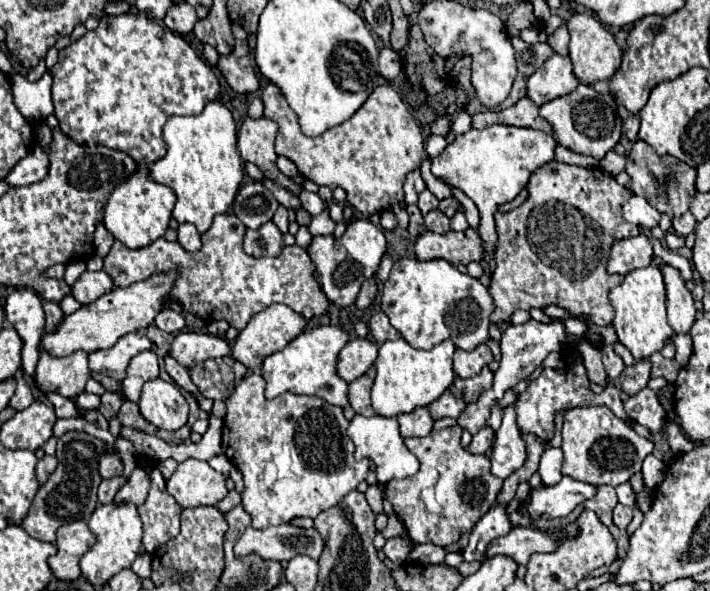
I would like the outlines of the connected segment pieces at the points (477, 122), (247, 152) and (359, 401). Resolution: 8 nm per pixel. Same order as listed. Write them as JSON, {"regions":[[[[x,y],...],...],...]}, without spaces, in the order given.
{"regions":[[[[520,98],[514,106],[500,110],[500,112],[480,112],[474,116],[472,126],[474,128],[486,128],[492,124],[508,124],[508,126],[524,126],[524,128],[538,128],[546,134],[552,134],[552,126],[538,114],[538,106],[528,98]]],[[[244,116],[238,128],[238,152],[242,160],[256,164],[266,178],[278,182],[282,188],[298,194],[300,188],[292,184],[290,178],[278,172],[276,168],[276,152],[274,152],[274,138],[278,134],[278,124],[268,118],[252,118]]],[[[366,374],[348,386],[350,406],[356,410],[356,414],[362,414],[362,416],[374,416],[376,414],[372,408],[372,402],[370,402],[370,390],[372,390],[372,380]]]]}

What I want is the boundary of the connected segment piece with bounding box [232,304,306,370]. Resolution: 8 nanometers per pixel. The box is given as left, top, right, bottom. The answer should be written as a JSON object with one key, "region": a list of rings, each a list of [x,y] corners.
{"region":[[[272,304],[266,310],[258,312],[244,330],[240,330],[238,338],[232,342],[232,358],[242,362],[248,370],[254,370],[262,364],[262,360],[274,352],[278,352],[280,348],[284,348],[288,344],[288,340],[296,338],[302,330],[304,330],[306,320],[302,316],[296,316],[296,312],[292,312],[288,306],[284,304]]]}

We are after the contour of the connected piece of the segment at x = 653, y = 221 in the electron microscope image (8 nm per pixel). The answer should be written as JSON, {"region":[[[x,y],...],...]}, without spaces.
{"region":[[[632,194],[632,198],[622,206],[622,212],[628,222],[638,224],[638,226],[654,228],[660,222],[660,212],[644,196]]]}

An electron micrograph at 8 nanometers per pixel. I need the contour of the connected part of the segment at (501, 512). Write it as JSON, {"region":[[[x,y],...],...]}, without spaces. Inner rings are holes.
{"region":[[[496,504],[494,508],[490,508],[490,512],[476,524],[476,528],[472,528],[470,532],[470,542],[468,546],[462,550],[464,562],[480,562],[486,558],[486,550],[488,544],[494,538],[500,538],[504,534],[508,534],[512,530],[512,522],[510,516],[506,512],[506,506]]]}

